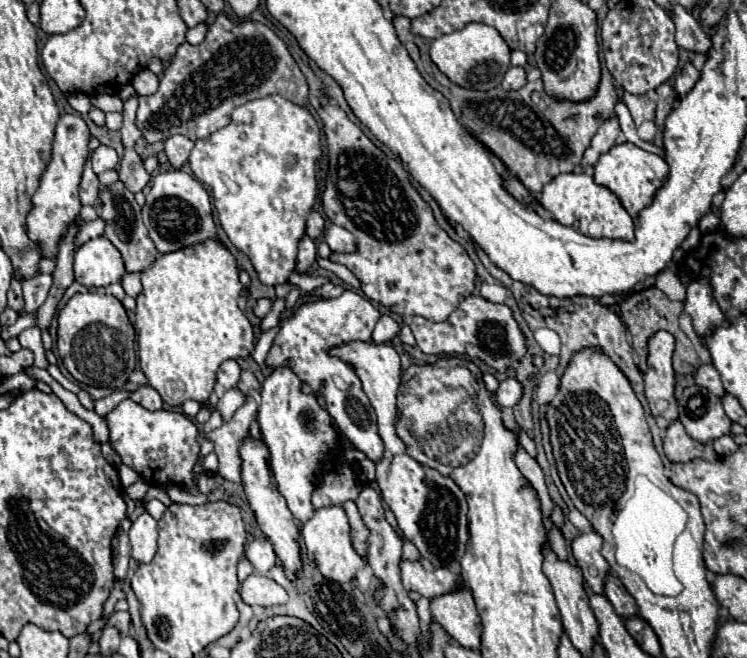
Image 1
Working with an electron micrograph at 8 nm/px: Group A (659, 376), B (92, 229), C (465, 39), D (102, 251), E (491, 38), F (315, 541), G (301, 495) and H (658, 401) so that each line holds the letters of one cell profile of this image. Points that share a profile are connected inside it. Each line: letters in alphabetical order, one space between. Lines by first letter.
A H
B
C E
D
F
G

